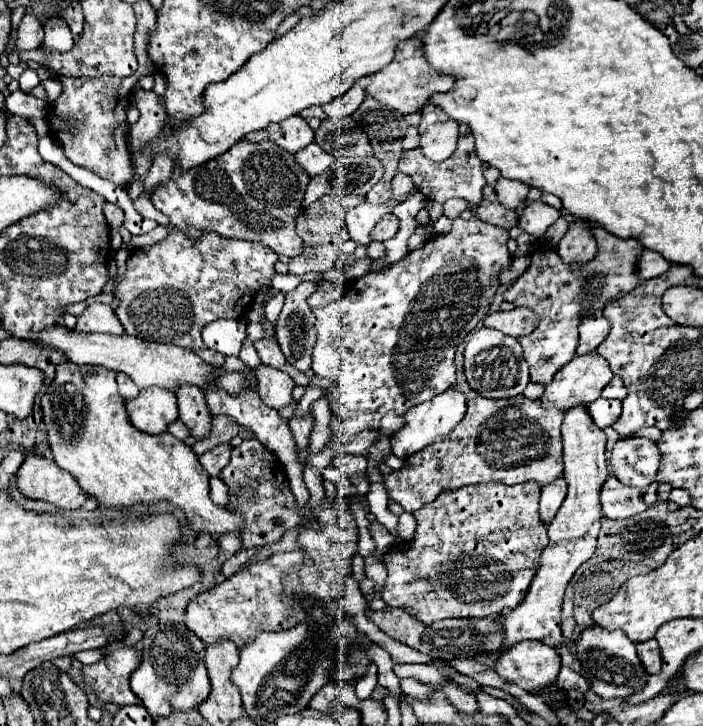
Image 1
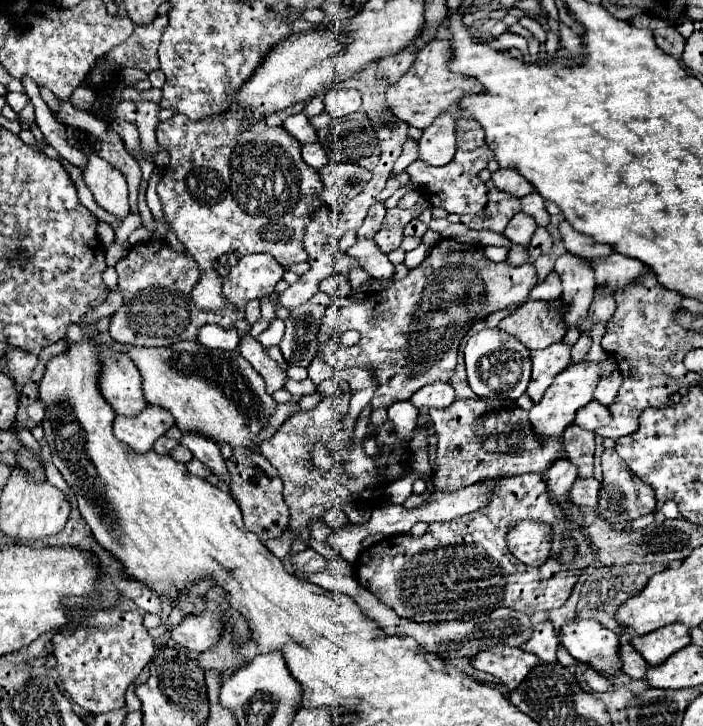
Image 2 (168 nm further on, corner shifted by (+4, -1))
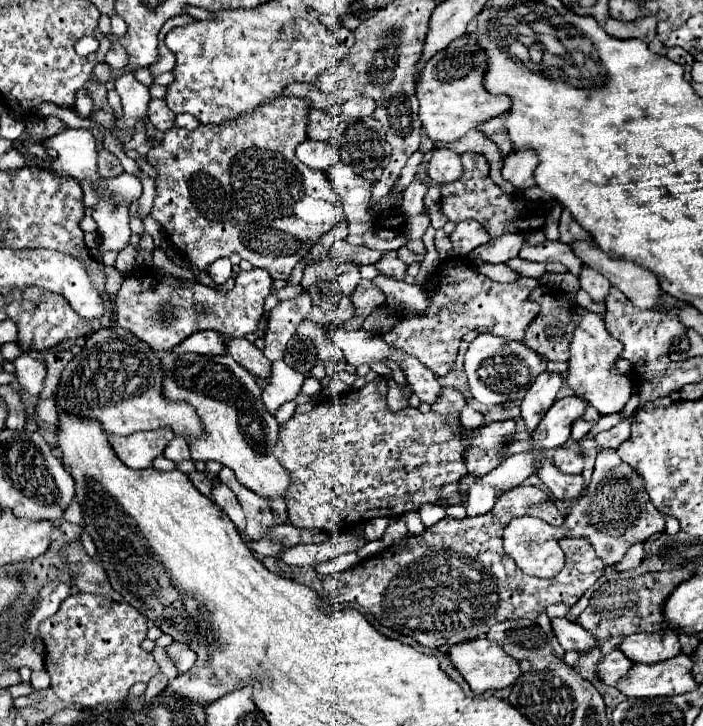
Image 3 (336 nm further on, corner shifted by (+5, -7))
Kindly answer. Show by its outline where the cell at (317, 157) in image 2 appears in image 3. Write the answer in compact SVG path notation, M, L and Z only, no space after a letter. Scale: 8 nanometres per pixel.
M310 138L296 146L296 156L300 162L304 162L306 166L316 168L316 170L326 170L334 162L340 160L340 156L332 144L320 142L320 140L310 140Z

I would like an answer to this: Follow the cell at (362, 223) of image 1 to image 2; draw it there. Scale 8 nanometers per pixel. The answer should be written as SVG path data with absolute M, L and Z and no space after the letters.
M357 238L355 246L347 250L347 254L355 256L359 264L373 276L381 280L389 280L393 276L393 264L379 250L379 246L371 238Z

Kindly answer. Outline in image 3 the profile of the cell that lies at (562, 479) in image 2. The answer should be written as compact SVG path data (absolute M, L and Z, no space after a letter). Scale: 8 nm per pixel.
M558 448L554 450L554 464L564 474L580 474L584 468L584 456L570 448Z

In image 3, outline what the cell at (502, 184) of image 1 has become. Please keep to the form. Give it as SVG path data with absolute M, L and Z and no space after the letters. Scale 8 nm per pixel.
M514 148L502 168L502 176L514 186L514 188L530 188L534 186L534 168L538 166L538 156L530 152L528 148Z

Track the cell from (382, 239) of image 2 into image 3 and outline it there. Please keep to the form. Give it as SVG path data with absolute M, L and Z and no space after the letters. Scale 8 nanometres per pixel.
M386 252L382 260L376 264L376 268L394 280L402 280L406 276L406 264L396 256L396 252Z

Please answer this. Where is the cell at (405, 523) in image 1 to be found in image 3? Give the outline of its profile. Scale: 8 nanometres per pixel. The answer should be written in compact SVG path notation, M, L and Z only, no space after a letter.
M420 508L420 518L422 518L426 528L430 528L434 522L442 520L444 516L446 516L444 508Z

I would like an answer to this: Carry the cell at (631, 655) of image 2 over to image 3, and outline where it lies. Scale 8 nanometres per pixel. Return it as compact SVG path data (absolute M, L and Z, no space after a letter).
M614 650L598 660L596 676L608 686L616 686L618 680L624 678L630 668L632 668L632 662L620 650Z

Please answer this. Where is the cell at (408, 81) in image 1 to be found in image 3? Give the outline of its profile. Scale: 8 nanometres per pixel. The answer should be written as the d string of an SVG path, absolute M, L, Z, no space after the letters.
M468 34L456 38L446 50L440 50L426 62L422 78L416 84L416 96L420 98L420 120L424 132L432 142L454 142L468 130L510 110L508 96L492 96L484 88L484 76L486 52L482 52L476 38L470 38Z

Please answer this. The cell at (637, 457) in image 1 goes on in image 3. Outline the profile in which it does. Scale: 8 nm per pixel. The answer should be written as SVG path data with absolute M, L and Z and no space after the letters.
M616 450L598 452L592 480L588 484L588 492L584 492L578 500L572 502L566 522L558 528L562 536L588 538L596 554L604 560L606 566L618 564L626 550L638 542L646 542L652 534L664 532L666 516L654 508L644 488L644 480L620 460Z

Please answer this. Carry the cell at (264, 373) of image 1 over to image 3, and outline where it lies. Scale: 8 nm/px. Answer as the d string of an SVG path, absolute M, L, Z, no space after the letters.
M226 338L226 352L250 374L270 378L270 370L272 370L270 360L246 338Z

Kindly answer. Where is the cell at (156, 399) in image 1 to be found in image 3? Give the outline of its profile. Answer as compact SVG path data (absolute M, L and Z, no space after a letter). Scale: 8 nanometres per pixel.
M170 428L138 432L134 436L108 436L116 456L132 470L150 468L154 458L160 456L166 444L174 438Z

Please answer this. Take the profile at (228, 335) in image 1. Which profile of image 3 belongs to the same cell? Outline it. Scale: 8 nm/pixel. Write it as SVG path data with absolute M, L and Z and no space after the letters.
M204 330L204 332L196 332L196 334L188 336L186 340L182 340L182 344L178 344L172 352L214 356L214 354L226 354L226 346L224 346L222 334L218 334L214 330Z

